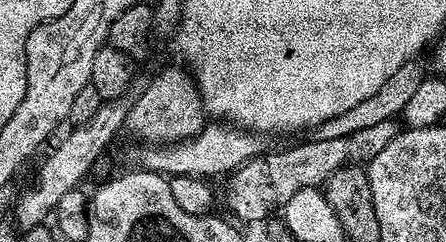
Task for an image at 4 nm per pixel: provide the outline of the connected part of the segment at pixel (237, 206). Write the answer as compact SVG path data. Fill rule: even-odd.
M391 120L384 124L375 124L373 128L360 128L360 132L352 132L352 136L344 136L338 140L307 140L299 146L278 150L275 154L267 152L261 158L251 158L225 179L226 206L235 214L233 217L239 223L265 223L266 213L273 206L285 207L286 202L292 200L298 190L325 187L332 172L342 166L369 164L383 148L392 144L392 140L400 132L398 124L397 121Z

